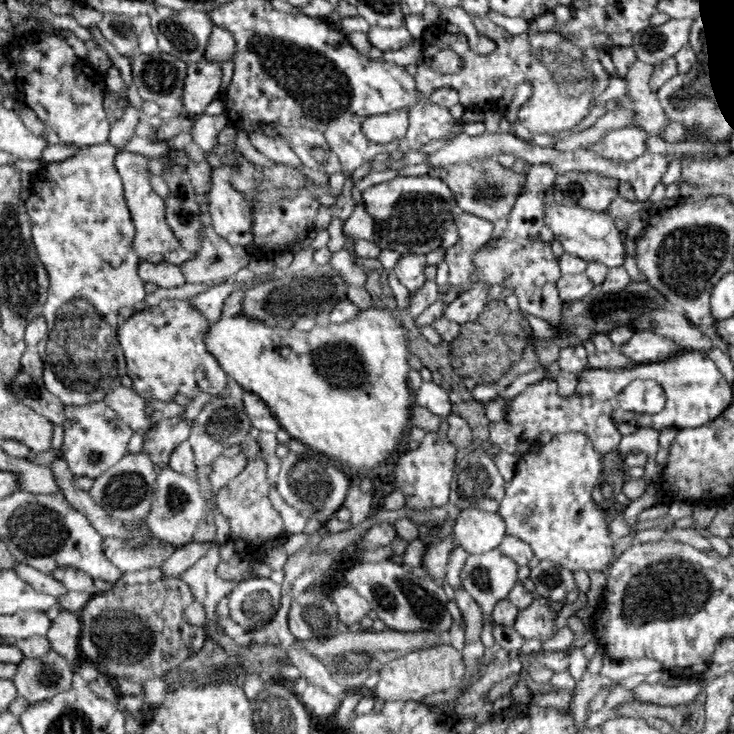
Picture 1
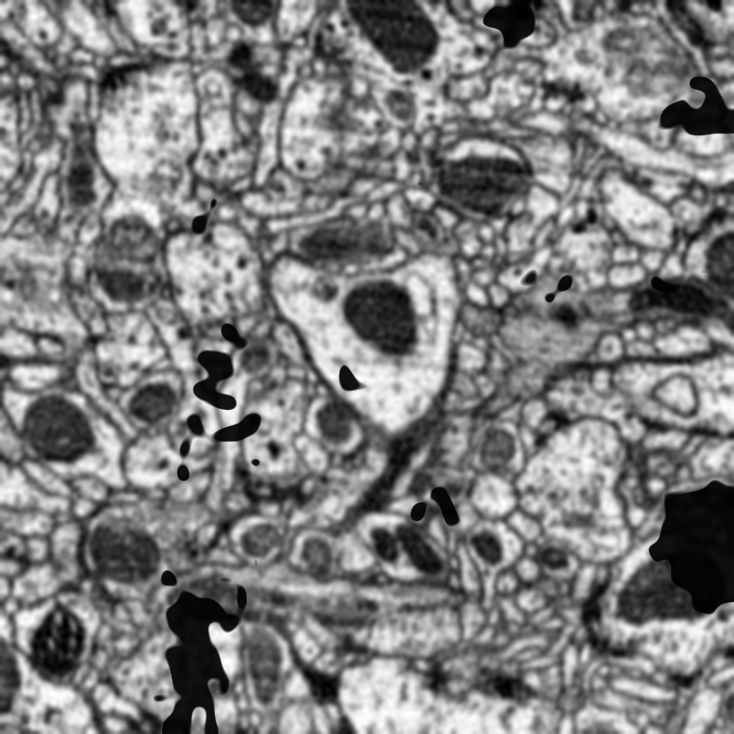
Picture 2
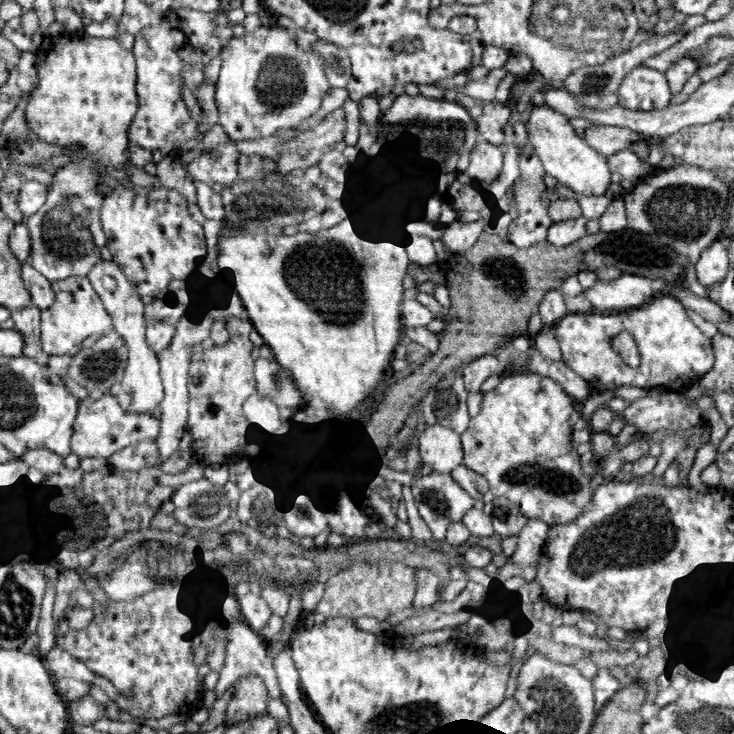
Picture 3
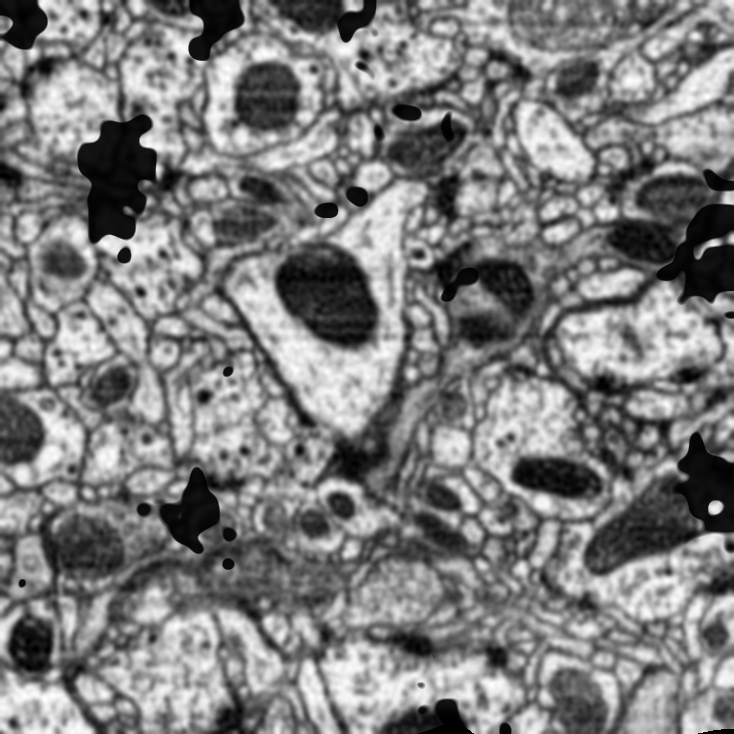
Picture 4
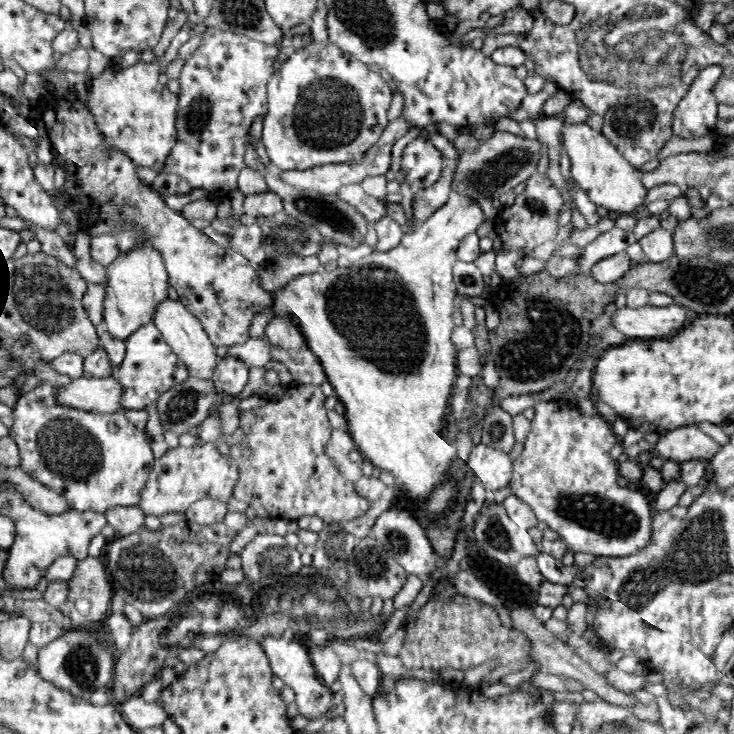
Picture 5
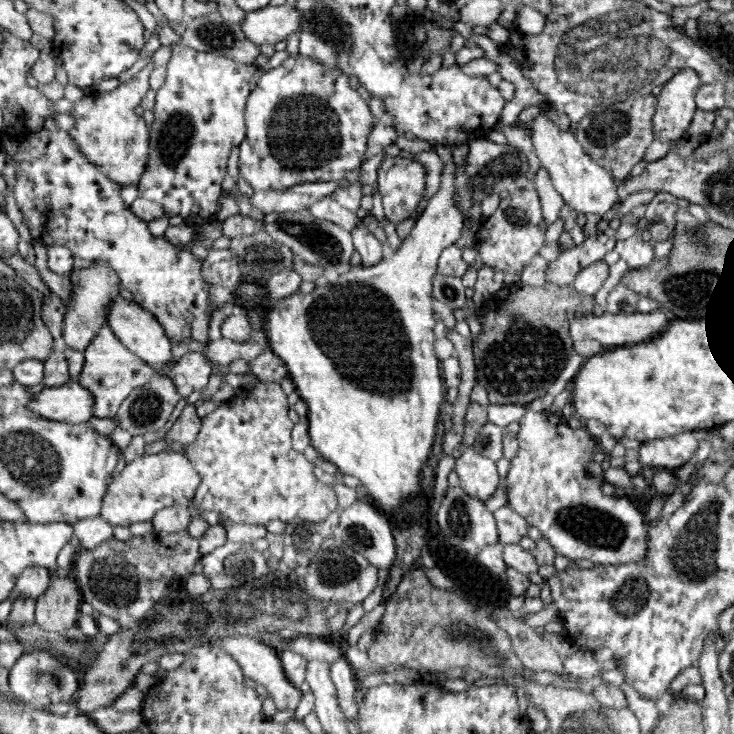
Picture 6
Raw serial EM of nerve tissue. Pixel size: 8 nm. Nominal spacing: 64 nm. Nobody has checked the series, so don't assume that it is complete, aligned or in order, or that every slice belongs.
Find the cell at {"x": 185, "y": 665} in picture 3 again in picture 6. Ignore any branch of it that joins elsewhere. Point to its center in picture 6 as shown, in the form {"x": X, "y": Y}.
{"x": 211, "y": 727}

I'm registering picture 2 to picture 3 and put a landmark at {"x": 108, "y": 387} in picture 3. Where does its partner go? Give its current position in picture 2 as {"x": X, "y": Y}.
{"x": 162, "y": 420}

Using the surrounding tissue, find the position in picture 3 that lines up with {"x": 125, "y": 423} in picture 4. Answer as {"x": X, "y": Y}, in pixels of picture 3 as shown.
{"x": 116, "y": 398}

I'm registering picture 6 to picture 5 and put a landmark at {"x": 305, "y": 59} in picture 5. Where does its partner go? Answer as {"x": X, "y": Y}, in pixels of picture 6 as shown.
{"x": 280, "y": 79}

